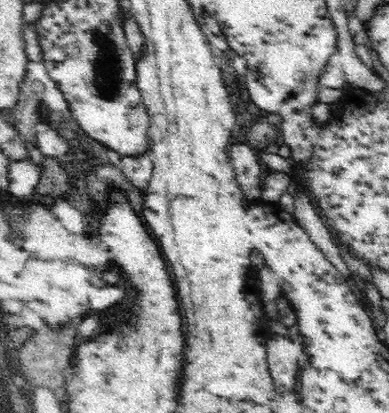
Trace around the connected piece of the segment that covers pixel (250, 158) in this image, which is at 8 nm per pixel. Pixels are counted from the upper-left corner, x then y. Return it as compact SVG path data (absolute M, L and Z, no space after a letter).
M234 143L229 148L229 161L232 163L234 174L243 192L247 205L261 202L260 176L262 168L255 148L248 143Z

